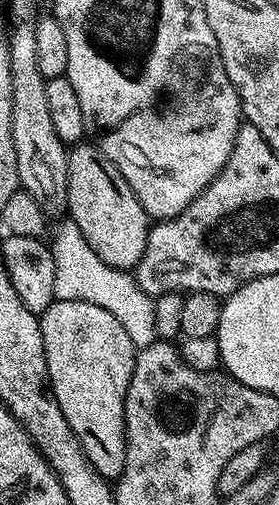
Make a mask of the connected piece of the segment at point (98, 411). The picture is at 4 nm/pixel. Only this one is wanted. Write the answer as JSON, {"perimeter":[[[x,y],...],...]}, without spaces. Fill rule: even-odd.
{"perimeter":[[[55,300],[39,317],[39,326],[49,367],[51,390],[57,399],[57,407],[61,407],[61,415],[65,415],[69,427],[73,427],[73,435],[77,435],[77,443],[81,443],[85,455],[89,455],[89,463],[97,467],[101,476],[118,479],[125,471],[127,462],[127,392],[135,370],[135,344],[129,335],[125,335],[125,327],[121,327],[121,323],[117,323],[109,311],[93,307],[93,303]]]}

